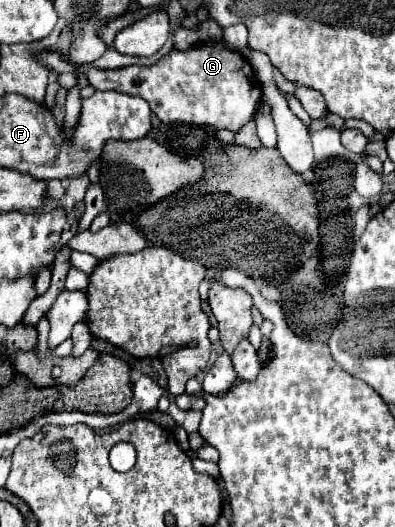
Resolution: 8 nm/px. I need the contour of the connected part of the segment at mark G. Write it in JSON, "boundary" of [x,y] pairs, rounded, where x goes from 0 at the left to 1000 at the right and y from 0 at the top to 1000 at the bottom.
{"boundary":[[[567,80],[511,83],[476,91],[466,99],[435,95],[410,106],[390,125],[324,125],[299,133],[253,133],[243,125],[177,125],[147,99],[116,99],[101,106],[127,133],[152,140],[213,133],[228,159],[243,171],[294,171],[329,182],[354,182],[380,197],[380,209],[405,224],[405,231],[471,231],[496,239],[537,239],[547,247],[572,243],[603,250],[623,231],[633,231],[658,201],[663,171],[658,156],[628,121],[628,114],[597,99],[577,95]]]}

